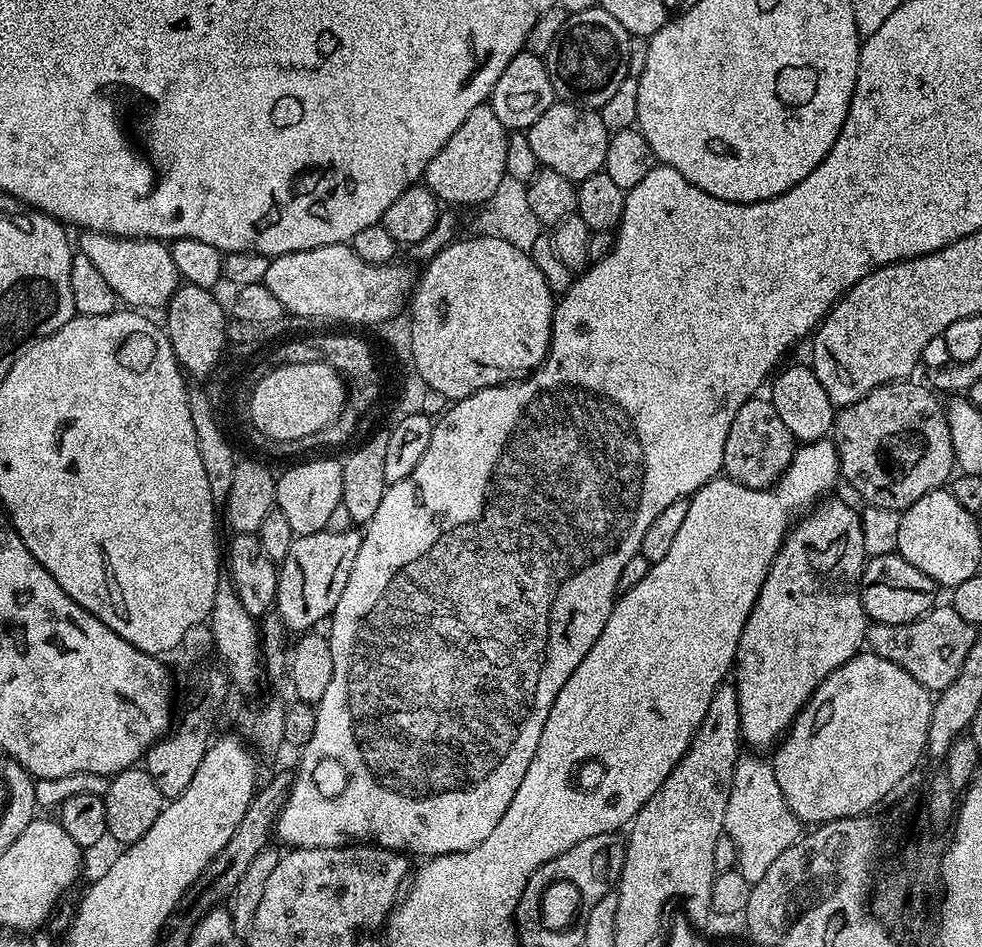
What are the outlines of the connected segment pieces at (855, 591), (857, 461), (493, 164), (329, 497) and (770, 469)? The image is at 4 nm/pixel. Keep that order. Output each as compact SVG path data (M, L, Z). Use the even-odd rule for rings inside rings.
M832 498L821 499L789 527L780 553L766 574L766 582L762 582L754 610L746 618L742 638L738 638L734 683L740 707L740 734L745 745L771 749L791 728L812 691L865 647L870 621L860 601L860 575L866 563L861 513L844 500L828 499Z
M911 379L896 380L893 384L883 384L874 390L870 390L870 394L866 394L866 398L862 398L858 402L854 402L849 408L842 408L837 411L836 421L832 423L832 431L830 439L836 446L836 452L840 456L840 475L843 483L848 483L858 495L864 499L865 505L874 507L884 507L897 510L909 508L914 502L918 502L918 498L922 498L922 494L926 494L931 488L942 488L949 483L950 477L956 468L956 459L954 458L954 446L950 442L950 426L948 425L948 414L945 405L940 404L941 397L937 395L931 387L923 388L920 384L912 384Z
M491 103L479 104L477 108L470 110L466 122L462 122L462 126L454 130L450 142L446 142L446 146L442 146L438 154L434 154L424 171L423 183L445 205L484 205L506 176L509 135L509 129L502 122L498 122L498 114L494 114Z
M339 459L308 460L276 476L276 508L286 514L295 537L318 534L327 529L331 512L338 510L341 504L343 469Z
M753 398L745 402L742 410L734 414L734 422L730 422L730 434L726 434L726 446L724 447L723 475L747 488L772 488L782 478L782 474L790 466L792 456L796 453L798 442L786 430L782 418L778 418L778 410L774 410L771 399Z

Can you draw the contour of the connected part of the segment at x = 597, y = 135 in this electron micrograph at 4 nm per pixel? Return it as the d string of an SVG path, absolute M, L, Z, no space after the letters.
M554 102L538 122L526 129L526 135L530 150L534 150L534 158L538 158L541 166L562 174L562 178L579 182L604 167L610 133L606 126L602 126L599 111L578 104Z

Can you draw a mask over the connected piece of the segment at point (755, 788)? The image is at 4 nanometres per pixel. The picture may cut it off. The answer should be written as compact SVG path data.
M746 754L736 764L730 799L727 802L724 831L738 848L736 852L736 860L740 863L738 871L751 885L758 883L762 874L770 870L778 854L796 844L800 838L801 823L788 810L788 804L774 776L772 765L765 759L762 761Z

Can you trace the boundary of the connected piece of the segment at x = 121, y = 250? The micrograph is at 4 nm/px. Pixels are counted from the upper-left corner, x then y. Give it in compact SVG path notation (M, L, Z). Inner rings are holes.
M87 230L81 231L79 235L79 255L90 258L90 262L101 271L102 278L106 278L110 290L114 290L117 301L129 309L163 309L182 283L178 270L174 266L172 249L163 240L125 238Z

